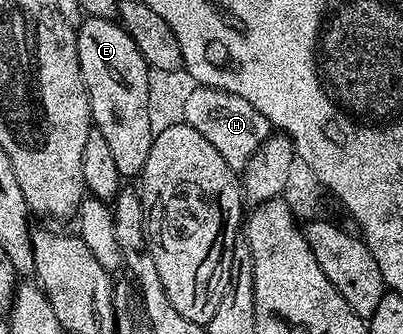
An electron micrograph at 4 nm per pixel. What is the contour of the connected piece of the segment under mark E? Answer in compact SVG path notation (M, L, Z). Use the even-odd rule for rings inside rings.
M86 17L77 26L80 71L88 91L93 128L104 135L112 150L116 171L124 179L141 178L148 151L152 151L155 132L148 119L148 79L150 66L132 43L128 31L108 17Z

